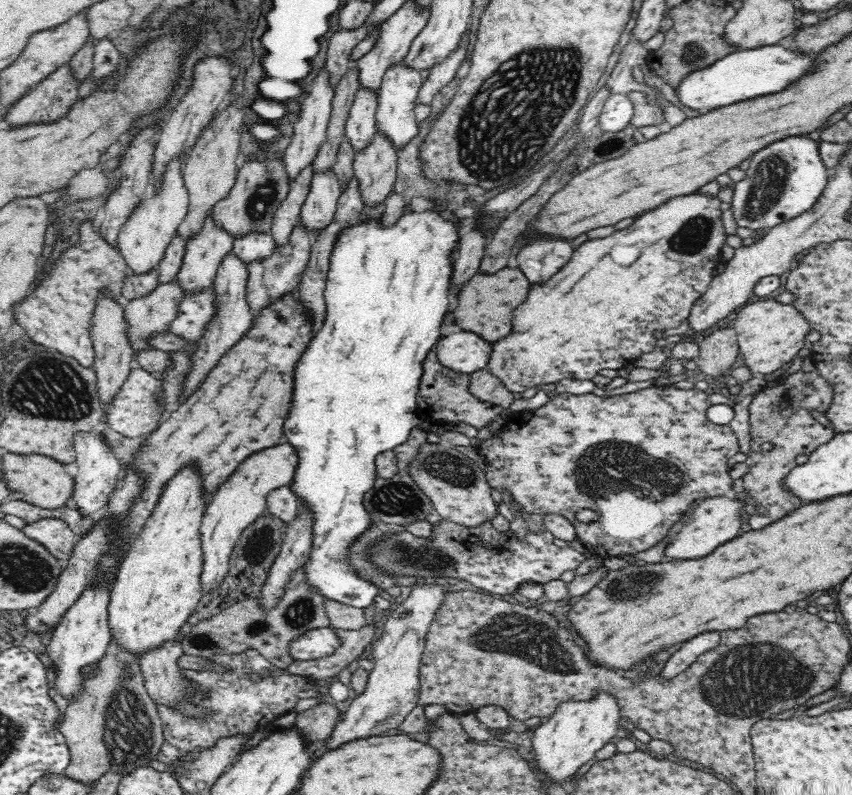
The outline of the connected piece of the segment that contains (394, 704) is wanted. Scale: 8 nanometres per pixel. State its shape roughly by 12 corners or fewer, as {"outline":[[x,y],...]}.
{"outline":[[409,589],[371,642],[366,688],[328,749],[395,732],[419,704],[428,626],[448,591]]}

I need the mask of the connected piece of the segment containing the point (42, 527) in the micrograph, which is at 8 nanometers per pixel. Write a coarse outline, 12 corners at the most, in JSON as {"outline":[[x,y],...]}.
{"outline":[[61,518],[23,529],[56,558],[69,559],[81,538]]}

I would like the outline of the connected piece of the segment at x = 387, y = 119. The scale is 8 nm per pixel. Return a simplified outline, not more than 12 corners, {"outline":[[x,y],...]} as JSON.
{"outline":[[404,60],[378,90],[376,128],[402,148],[419,134],[414,100],[425,80]]}

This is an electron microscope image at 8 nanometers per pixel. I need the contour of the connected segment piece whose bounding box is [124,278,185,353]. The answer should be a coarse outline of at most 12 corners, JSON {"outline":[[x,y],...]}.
{"outline":[[179,280],[158,282],[124,302],[135,353],[168,331],[185,290]]}

